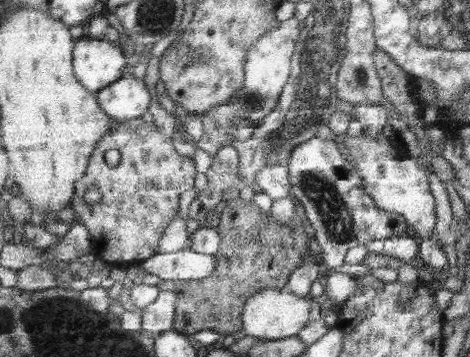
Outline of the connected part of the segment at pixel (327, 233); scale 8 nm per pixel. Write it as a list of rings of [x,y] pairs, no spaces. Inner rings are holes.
[[[315,137],[310,141],[301,143],[293,151],[287,165],[290,167],[293,184],[292,193],[305,209],[307,219],[316,231],[314,235],[318,245],[321,247],[323,266],[325,268],[341,267],[345,263],[345,257],[347,257],[349,249],[355,247],[355,245],[365,245],[374,239],[399,237],[410,228],[405,217],[384,211],[376,205],[373,197],[368,195],[363,187],[362,177],[358,175],[355,165],[341,155],[339,145],[335,141],[323,139],[323,137]]]

